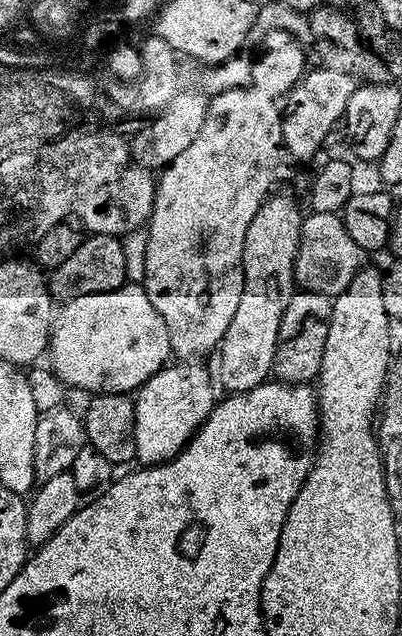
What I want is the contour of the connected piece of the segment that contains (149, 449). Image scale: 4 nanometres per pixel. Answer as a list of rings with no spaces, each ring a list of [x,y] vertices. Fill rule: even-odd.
[[[272,30],[261,39],[262,49],[250,65],[250,83],[219,92],[209,101],[200,132],[181,154],[176,154],[171,164],[161,169],[154,186],[152,210],[144,228],[148,238],[148,254],[144,254],[144,287],[152,306],[156,306],[156,314],[164,318],[174,361],[148,378],[133,397],[136,460],[142,466],[171,460],[186,447],[214,409],[215,381],[211,369],[209,372],[202,365],[202,359],[221,345],[232,317],[236,315],[236,306],[240,306],[240,294],[244,294],[244,234],[248,234],[256,210],[260,210],[266,197],[277,189],[274,187],[294,172],[295,165],[282,137],[280,101],[302,77],[306,58],[298,45],[301,44],[299,39],[284,30]]]

